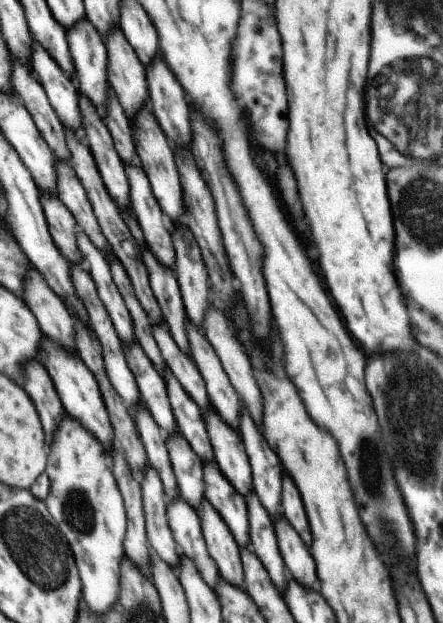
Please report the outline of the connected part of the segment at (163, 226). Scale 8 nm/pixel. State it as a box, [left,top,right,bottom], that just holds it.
[124,164,174,267]

